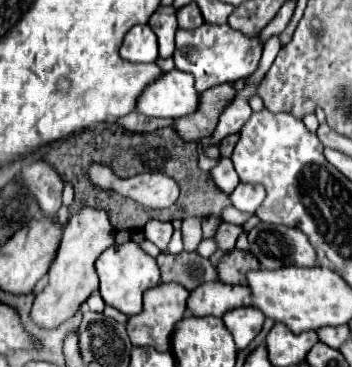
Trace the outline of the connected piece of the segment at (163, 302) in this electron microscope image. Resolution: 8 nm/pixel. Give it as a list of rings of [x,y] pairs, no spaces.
[[[158,284],[154,288],[148,288],[144,292],[144,308],[140,314],[134,314],[126,322],[126,330],[130,336],[130,342],[134,346],[152,346],[156,350],[170,350],[170,338],[176,322],[184,316],[186,310],[186,298],[188,290],[180,284]]]

